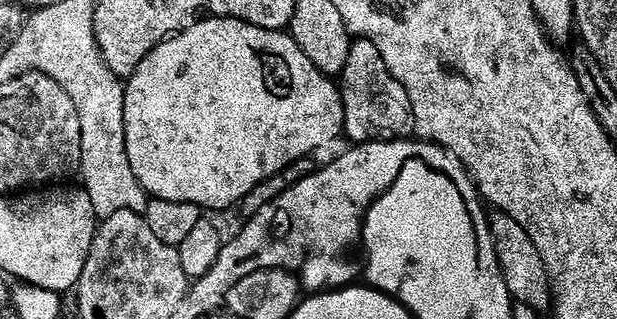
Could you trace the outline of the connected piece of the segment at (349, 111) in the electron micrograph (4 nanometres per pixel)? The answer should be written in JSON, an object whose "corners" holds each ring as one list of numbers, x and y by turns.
{"corners":[[356,37,349,42,346,65,340,70,338,86,344,102,343,134,349,135,353,144,403,139,413,130,410,97,406,97,406,89,402,89,390,69,386,69,386,61,382,61,382,53,378,53,378,45,374,45,374,41]]}

